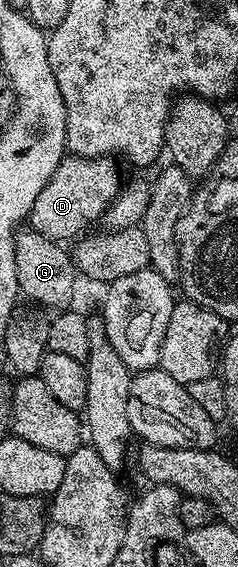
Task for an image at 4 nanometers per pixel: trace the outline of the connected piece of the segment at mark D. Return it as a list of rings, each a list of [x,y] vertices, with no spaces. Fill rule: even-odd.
[[[63,156],[44,190],[40,190],[40,198],[36,198],[32,206],[28,217],[29,231],[59,242],[81,237],[93,220],[103,219],[106,207],[117,198],[124,183],[124,177],[114,164],[117,163],[105,156]]]

